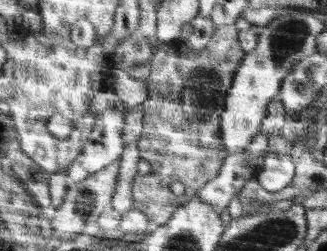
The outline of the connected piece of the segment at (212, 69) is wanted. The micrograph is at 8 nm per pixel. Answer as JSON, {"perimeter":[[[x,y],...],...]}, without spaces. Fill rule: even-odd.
{"perimeter":[[[222,26],[201,51],[161,45],[150,58],[147,99],[141,104],[144,125],[137,142],[139,155],[150,163],[150,172],[136,174],[132,184],[134,208],[150,220],[150,228],[170,221],[176,209],[207,185],[222,169],[228,155],[220,139],[220,113],[246,53],[239,45],[239,29]],[[170,183],[182,183],[184,195],[175,195]]]}

